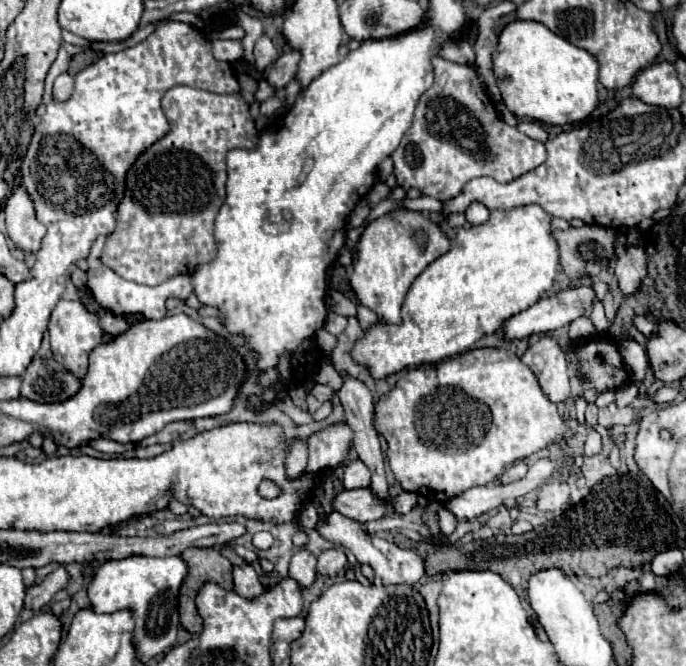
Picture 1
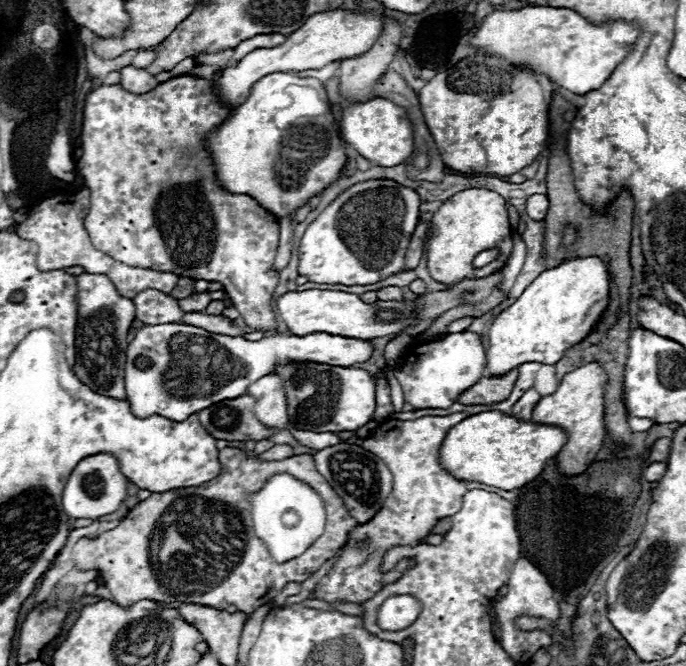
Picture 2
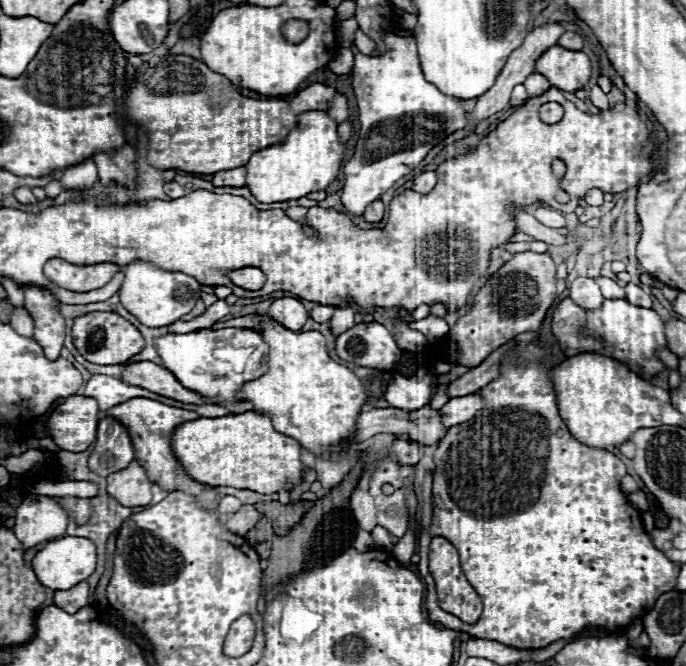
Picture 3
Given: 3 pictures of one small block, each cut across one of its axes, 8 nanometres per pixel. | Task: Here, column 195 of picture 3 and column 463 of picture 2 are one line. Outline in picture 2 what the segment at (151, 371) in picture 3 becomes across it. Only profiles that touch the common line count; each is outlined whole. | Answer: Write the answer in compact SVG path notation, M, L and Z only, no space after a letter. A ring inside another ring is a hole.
M510 370L504 376L482 376L472 388L458 396L460 404L494 404L498 400L506 400L510 396L514 382L518 378L518 370Z

